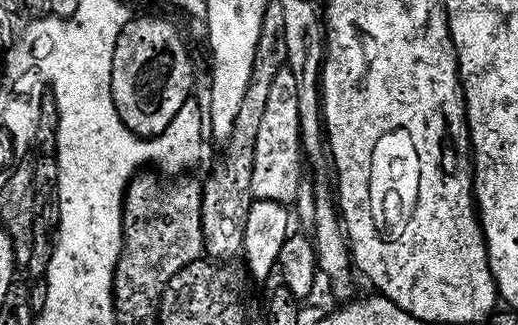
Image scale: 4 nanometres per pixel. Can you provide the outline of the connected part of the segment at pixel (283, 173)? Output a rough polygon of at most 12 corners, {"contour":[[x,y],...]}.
{"contour":[[286,68],[256,139],[252,191],[291,203],[302,189],[300,91]]}

